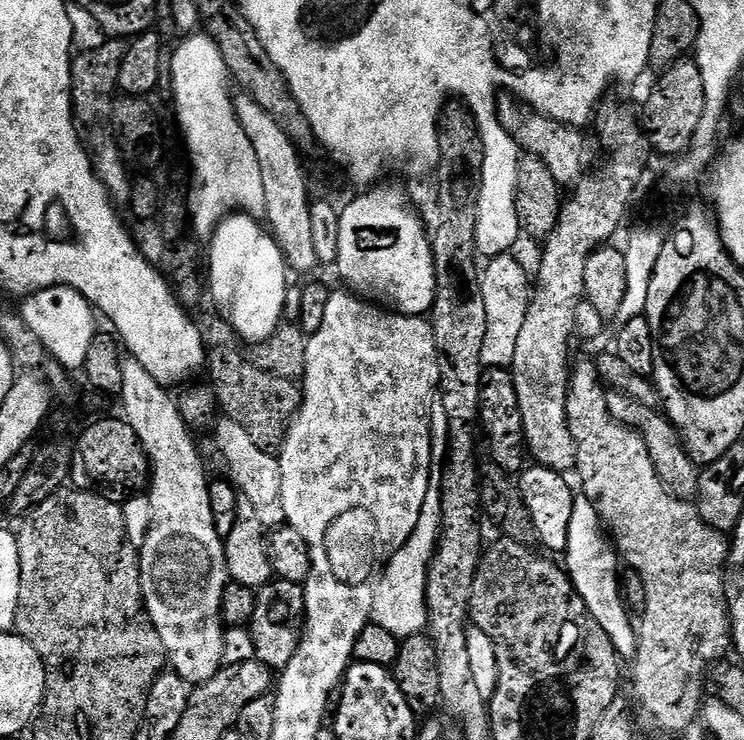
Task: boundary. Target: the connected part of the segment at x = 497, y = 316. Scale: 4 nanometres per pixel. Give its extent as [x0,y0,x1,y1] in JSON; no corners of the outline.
[480,253,531,368]

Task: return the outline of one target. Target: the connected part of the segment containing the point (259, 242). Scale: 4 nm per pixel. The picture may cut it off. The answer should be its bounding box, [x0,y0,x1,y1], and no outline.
[207,214,290,346]

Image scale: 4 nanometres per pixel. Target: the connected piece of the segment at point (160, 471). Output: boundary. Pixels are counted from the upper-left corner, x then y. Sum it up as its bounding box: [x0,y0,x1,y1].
[119,359,230,686]

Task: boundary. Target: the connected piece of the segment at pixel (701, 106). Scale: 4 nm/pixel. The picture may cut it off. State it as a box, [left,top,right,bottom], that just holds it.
[642,58,706,158]

